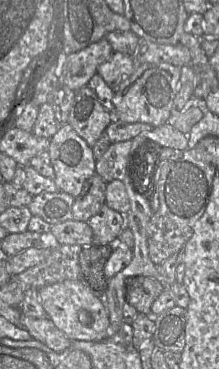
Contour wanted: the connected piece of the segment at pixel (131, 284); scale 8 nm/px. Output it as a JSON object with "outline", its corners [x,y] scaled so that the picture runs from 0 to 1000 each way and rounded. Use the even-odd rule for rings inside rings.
{"outline":[[[598,748],[571,764],[571,818],[607,829],[630,851],[689,854],[689,835],[703,816],[763,772],[726,751]]]}

